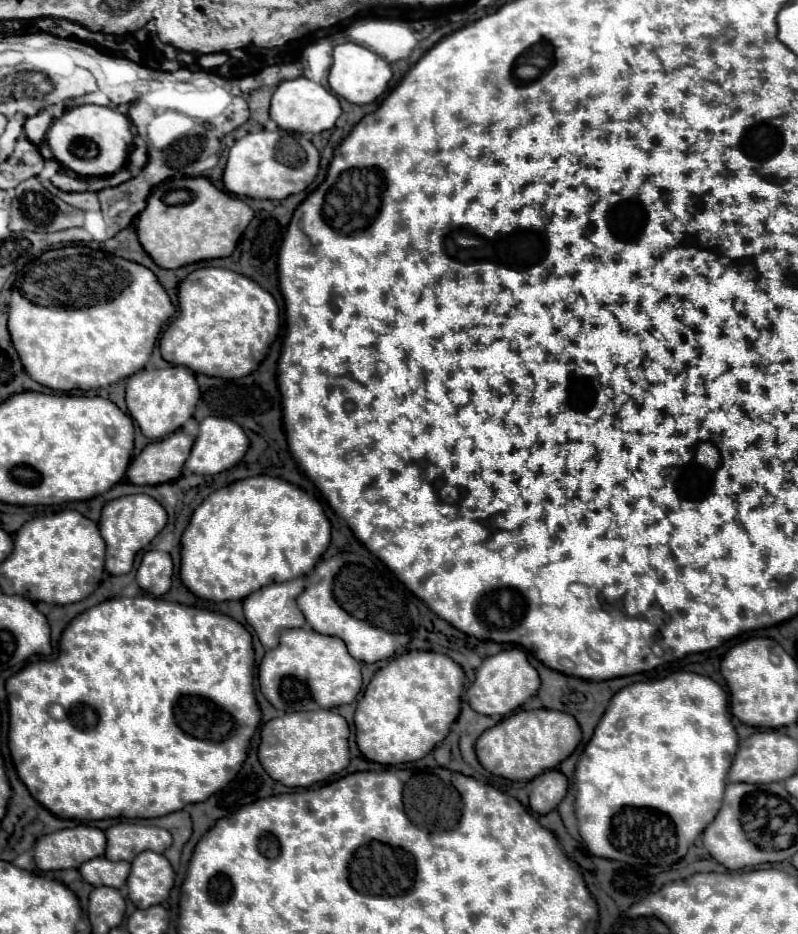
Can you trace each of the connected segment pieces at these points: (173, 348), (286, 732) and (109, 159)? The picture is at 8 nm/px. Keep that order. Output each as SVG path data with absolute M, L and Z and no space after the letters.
M222 267L192 271L178 287L178 307L180 317L166 327L160 339L162 357L172 365L184 365L210 377L250 375L266 357L280 325L274 297L252 279Z
M318 709L286 713L268 721L260 733L258 759L264 771L286 787L312 787L348 767L348 723L342 715Z
M80 105L64 111L64 115L56 119L46 133L46 143L54 159L62 167L84 177L112 175L122 169L132 149L132 141L134 135L128 117L110 107L100 105Z

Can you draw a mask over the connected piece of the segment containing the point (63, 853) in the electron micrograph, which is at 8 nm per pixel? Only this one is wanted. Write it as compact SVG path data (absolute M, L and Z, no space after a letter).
M76 825L74 829L62 829L40 837L34 847L34 859L42 871L72 869L88 859L104 855L104 847L104 831L90 825Z

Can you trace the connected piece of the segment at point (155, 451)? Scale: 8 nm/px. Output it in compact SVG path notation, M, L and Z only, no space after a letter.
M176 431L160 441L152 441L144 451L132 459L126 479L132 485L160 485L174 481L182 475L184 461L190 455L194 437Z

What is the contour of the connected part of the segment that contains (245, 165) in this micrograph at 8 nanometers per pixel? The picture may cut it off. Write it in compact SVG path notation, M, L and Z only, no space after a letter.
M258 131L248 133L242 139L234 143L230 149L230 155L223 173L225 190L240 197L252 197L252 199L286 199L288 195L304 191L314 177L318 175L320 155L316 147L310 143L310 163L304 163L302 167L286 167L276 161L276 143L280 141L278 131Z

